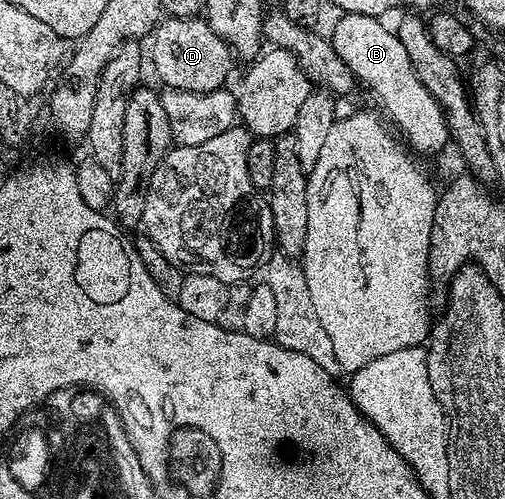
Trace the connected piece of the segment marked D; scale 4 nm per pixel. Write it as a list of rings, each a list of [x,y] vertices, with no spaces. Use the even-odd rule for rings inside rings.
[[[169,16],[168,18],[162,19],[158,23],[157,27],[153,29],[151,33],[151,41],[153,45],[150,46],[149,52],[147,48],[147,56],[153,59],[153,72],[162,80],[162,85],[165,88],[174,88],[175,90],[183,90],[184,92],[213,92],[216,88],[226,87],[227,81],[225,79],[229,76],[229,71],[233,68],[233,62],[235,63],[235,55],[232,49],[229,48],[228,43],[223,38],[217,36],[211,26],[208,24],[205,18],[198,18],[195,16]]]

